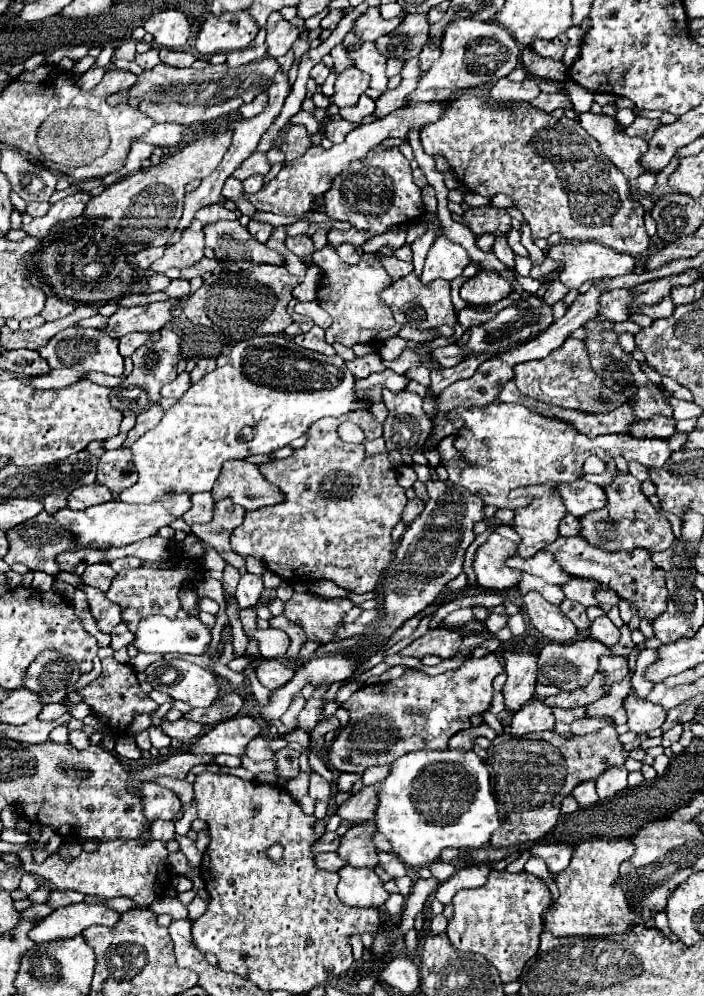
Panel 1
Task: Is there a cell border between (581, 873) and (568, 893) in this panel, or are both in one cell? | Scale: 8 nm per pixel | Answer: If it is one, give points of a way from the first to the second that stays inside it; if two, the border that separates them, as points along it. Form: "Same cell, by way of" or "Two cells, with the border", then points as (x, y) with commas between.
Same cell, by way of (575, 883)

